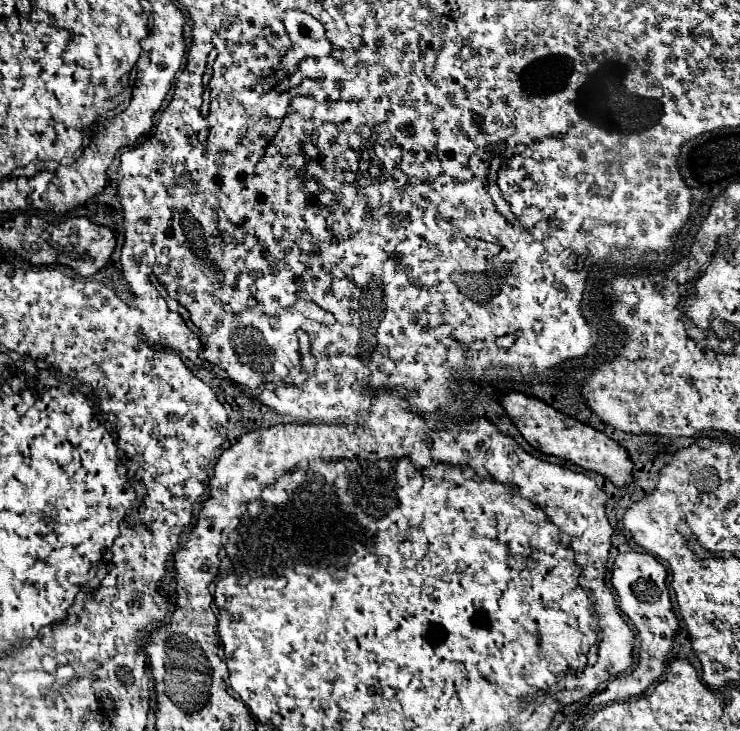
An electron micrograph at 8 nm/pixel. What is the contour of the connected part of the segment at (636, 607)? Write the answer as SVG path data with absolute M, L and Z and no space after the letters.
M630 551L630 553L616 557L614 567L612 567L612 585L620 597L622 613L626 613L630 617L630 621L634 623L634 627L638 629L640 639L642 639L638 667L634 669L634 673L622 675L622 677L640 679L640 691L646 691L648 685L652 685L652 681L656 681L664 673L666 657L672 651L674 637L680 629L678 617L672 609L670 593L666 587L666 569L656 557L652 557L648 553Z

